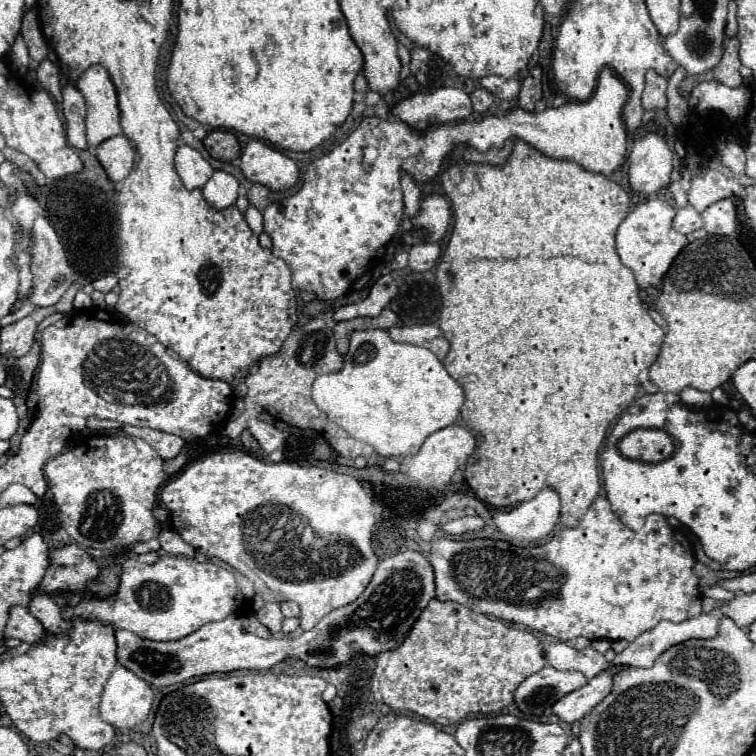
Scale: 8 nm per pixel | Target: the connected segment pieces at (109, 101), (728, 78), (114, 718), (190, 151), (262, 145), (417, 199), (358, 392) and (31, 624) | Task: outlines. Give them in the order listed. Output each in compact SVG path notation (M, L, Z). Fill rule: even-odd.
M91 65L75 83L75 87L83 93L87 101L87 141L89 145L99 145L101 141L115 137L121 133L121 111L117 101L117 89L105 71L103 65Z
M731 37L729 43L727 43L727 49L725 49L721 61L719 61L719 65L713 69L715 79L721 81L727 87L741 87L743 85L743 77L739 73L741 61L739 61L737 51L739 51L739 39Z
M119 665L105 685L101 719L117 729L129 729L149 715L153 699L155 693L149 683Z
M181 145L177 149L175 169L187 189L201 189L213 175L213 167L209 165L209 161L205 161L201 153L189 145Z
M253 139L241 151L241 171L251 183L261 183L273 191L291 189L299 179L299 169L285 152L265 141Z
M403 173L401 175L401 189L403 189L403 201L405 201L405 215L415 215L419 205L421 205L421 187L417 185L417 181Z
M367 329L351 333L351 351L345 355L343 369L335 373L319 375L313 383L315 405L339 427L343 427L351 437L375 447L381 457L415 455L423 441L459 419L463 405L461 385L445 371L437 355L425 347L411 343L397 343L389 337L385 329Z
M15 605L11 609L7 627L5 627L5 637L17 637L27 643L35 643L45 635L43 625L29 613L27 607Z

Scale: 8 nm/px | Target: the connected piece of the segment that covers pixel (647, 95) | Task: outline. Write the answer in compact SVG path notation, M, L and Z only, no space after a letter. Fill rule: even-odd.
M649 71L647 85L643 91L643 107L645 109L665 109L667 107L665 89L667 89L667 79L655 71Z

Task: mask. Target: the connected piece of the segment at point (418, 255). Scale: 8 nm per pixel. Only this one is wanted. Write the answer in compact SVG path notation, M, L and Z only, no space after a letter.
M417 243L409 249L409 267L413 271L429 271L435 267L441 255L441 247L437 243Z

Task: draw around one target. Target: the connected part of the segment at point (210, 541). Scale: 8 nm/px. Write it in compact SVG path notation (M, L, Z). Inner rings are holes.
M231 451L231 453L213 453L205 459L199 459L195 463L191 463L189 467L185 467L181 473L177 473L173 477L173 481L169 479L161 493L161 503L171 511L171 519L175 525L175 531L183 537L185 543L189 543L191 547L195 547L199 553L203 553L205 557L211 559L221 559L227 565L231 565L233 569L237 569L239 573L243 573L247 579L253 581L255 591L259 593L259 589L265 583L265 601L295 601L301 607L301 629L313 629L321 617L325 617L327 613L331 613L333 609L339 609L351 601L355 601L363 589L369 585L375 569L377 569L377 555L373 553L373 545L371 545L371 531L367 527L375 525L375 513L373 513L373 499L371 495L363 489L363 485L353 479L351 475L343 475L343 473L335 473L331 469L319 467L315 465L306 465L296 461L279 461L279 463L267 463L255 455L249 455L245 451Z

